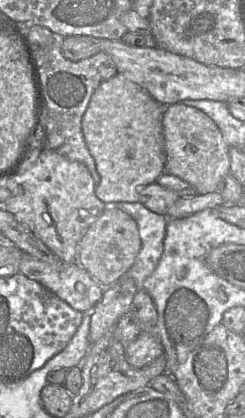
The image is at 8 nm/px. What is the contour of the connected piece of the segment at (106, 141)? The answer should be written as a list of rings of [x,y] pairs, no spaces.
[[[120,73],[102,82],[92,94],[82,117],[82,132],[100,176],[100,181],[95,187],[95,195],[103,203],[139,202],[140,190],[156,182],[166,171],[162,131],[163,108],[164,105],[157,102],[144,88]]]

